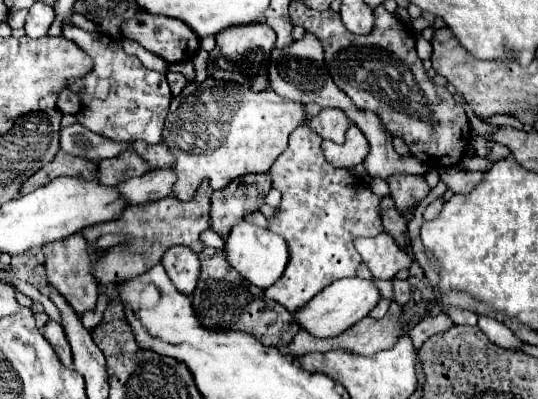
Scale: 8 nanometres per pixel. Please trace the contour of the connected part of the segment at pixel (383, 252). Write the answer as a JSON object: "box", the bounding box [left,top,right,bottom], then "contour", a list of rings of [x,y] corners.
{"box":[354,233,412,279],"contour":[[[388,233],[358,237],[354,239],[354,247],[376,279],[392,279],[398,271],[408,269],[412,263],[412,259],[394,243],[392,237],[388,237]]]}

